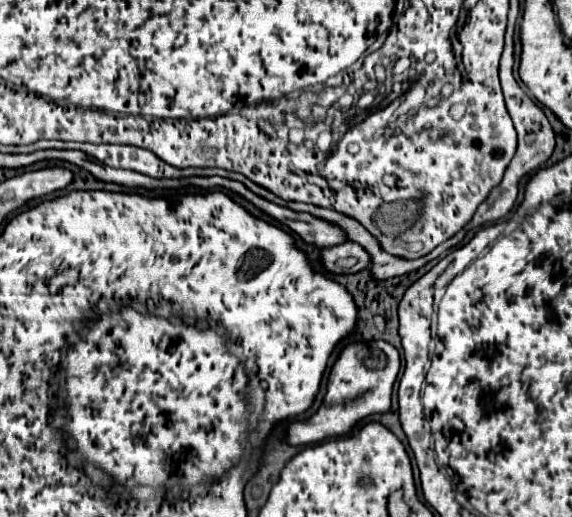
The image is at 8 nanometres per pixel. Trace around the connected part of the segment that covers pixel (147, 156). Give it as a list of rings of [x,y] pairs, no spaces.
[[[38,141],[34,143],[38,149],[80,149],[86,155],[96,157],[102,165],[116,169],[132,169],[138,173],[146,173],[150,177],[191,177],[191,176],[221,176],[230,179],[237,172],[221,168],[186,168],[170,167],[162,163],[162,159],[154,157],[152,151],[140,147],[114,147],[114,145],[94,145],[94,143],[64,143],[64,141]]]

